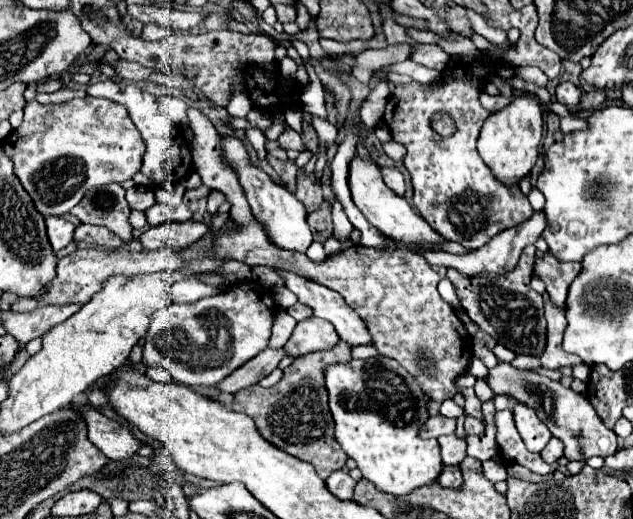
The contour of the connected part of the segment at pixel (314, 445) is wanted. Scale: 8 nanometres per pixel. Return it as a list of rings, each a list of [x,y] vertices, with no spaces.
[[[339,340],[329,350],[299,356],[289,368],[283,370],[283,378],[275,386],[261,388],[259,384],[253,384],[249,388],[239,390],[235,394],[233,410],[251,416],[263,438],[267,438],[279,450],[303,462],[309,462],[317,470],[317,474],[323,480],[327,480],[331,472],[341,470],[345,466],[347,454],[341,450],[341,446],[333,436],[335,424],[327,406],[323,368],[333,362],[349,362],[349,360],[351,360],[351,346],[343,340]]]

